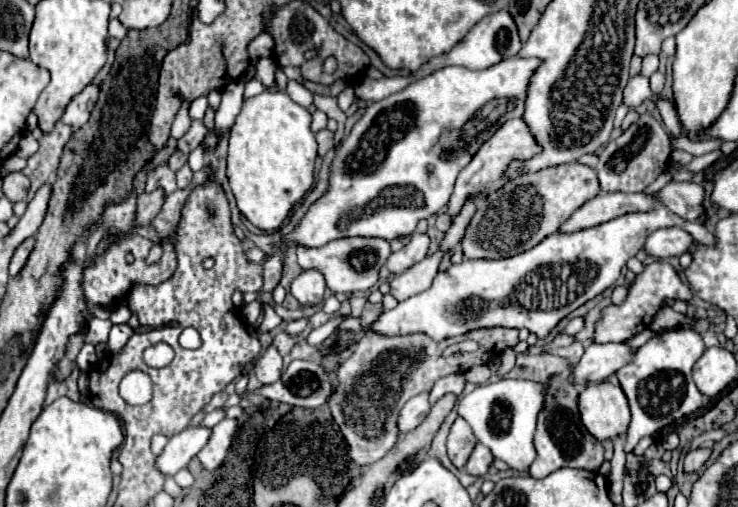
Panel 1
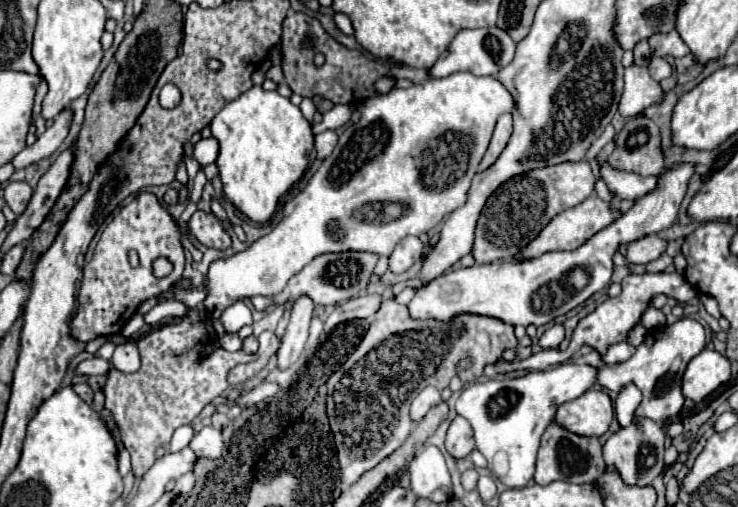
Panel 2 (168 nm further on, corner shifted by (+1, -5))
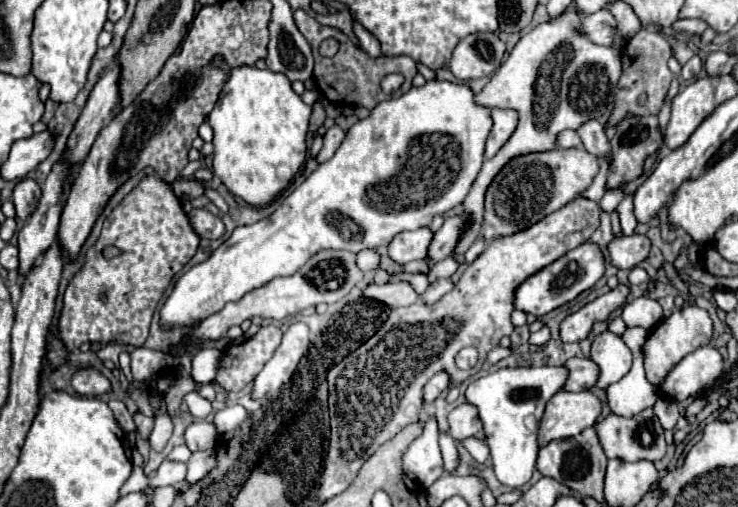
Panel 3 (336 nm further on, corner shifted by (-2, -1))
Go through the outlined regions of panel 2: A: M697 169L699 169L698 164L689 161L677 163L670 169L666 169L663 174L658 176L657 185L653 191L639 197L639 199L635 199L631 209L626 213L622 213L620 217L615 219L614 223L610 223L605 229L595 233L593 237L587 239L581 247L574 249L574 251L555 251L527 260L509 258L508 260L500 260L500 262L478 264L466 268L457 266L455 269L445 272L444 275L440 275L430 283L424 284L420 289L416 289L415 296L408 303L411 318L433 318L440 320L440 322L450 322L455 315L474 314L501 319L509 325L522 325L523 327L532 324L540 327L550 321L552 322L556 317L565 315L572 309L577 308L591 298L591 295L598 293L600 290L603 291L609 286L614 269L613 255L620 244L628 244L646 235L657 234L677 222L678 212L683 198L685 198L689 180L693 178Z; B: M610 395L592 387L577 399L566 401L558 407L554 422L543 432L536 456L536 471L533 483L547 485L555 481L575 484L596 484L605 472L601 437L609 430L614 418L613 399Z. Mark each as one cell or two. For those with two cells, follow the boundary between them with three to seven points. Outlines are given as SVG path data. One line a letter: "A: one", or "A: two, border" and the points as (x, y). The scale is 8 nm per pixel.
A: one
B: two, border (554, 422), (570, 432), (587, 437), (595, 436), (597, 438)

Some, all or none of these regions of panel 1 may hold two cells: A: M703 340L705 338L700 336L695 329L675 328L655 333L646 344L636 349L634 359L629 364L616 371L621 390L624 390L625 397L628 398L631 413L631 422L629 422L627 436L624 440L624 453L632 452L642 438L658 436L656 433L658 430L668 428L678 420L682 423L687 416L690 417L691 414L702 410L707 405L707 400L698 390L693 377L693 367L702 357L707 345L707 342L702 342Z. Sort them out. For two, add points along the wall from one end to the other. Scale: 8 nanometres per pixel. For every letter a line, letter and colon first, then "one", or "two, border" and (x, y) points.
A: one

